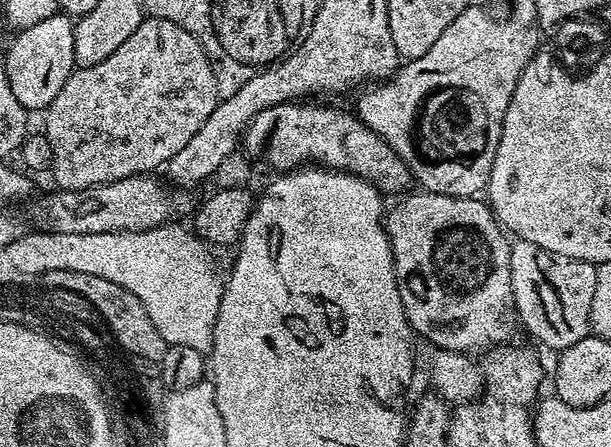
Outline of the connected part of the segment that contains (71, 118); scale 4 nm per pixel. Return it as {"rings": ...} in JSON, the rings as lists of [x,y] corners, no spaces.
{"rings":[[[145,17],[144,22],[138,24],[136,31],[112,55],[106,56],[106,60],[102,60],[102,64],[82,66],[73,70],[72,75],[66,80],[66,84],[62,84],[62,92],[58,92],[58,96],[54,96],[48,109],[43,111],[42,133],[50,140],[50,152],[52,153],[50,174],[56,177],[55,185],[62,190],[85,190],[98,184],[110,184],[114,180],[126,180],[130,176],[152,174],[159,166],[160,169],[167,167],[168,161],[176,153],[182,152],[182,147],[192,139],[194,132],[198,132],[198,128],[202,128],[202,124],[206,124],[206,120],[210,120],[210,112],[214,112],[217,101],[214,72],[202,44],[198,44],[198,40],[193,34],[186,32],[186,28],[174,24],[174,20]]]}

